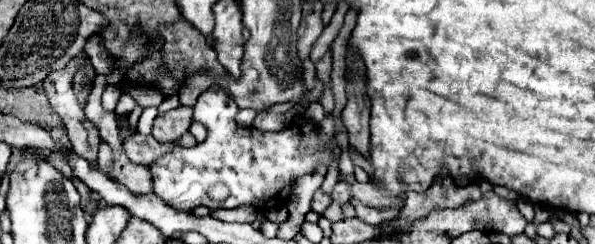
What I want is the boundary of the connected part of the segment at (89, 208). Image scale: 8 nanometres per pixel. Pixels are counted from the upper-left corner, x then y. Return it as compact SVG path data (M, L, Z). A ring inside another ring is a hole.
M72 176L72 182L76 184L76 188L78 188L80 194L82 194L82 210L88 212L88 214L94 214L94 212L98 210L98 204L94 204L94 202L90 200L90 188L86 188L86 186L82 184L82 180L78 180L76 176Z

